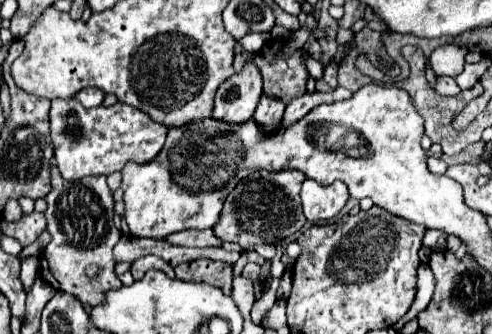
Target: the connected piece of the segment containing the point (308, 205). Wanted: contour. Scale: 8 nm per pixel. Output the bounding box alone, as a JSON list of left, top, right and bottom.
[302,179,348,221]

